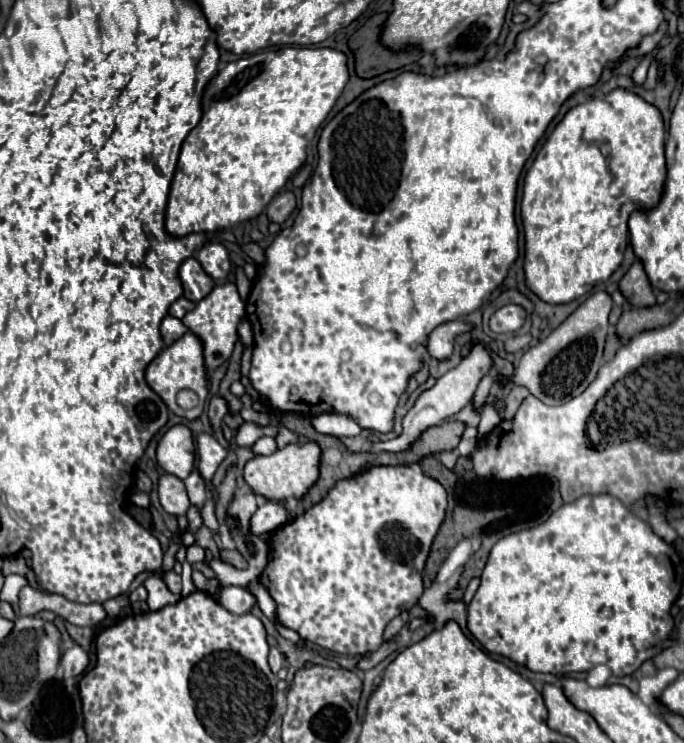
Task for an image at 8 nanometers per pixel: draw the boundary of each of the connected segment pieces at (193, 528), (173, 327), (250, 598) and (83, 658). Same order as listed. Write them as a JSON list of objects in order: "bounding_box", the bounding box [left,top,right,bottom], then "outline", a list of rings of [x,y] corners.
[{"bounding_box":[186,506,203,533],"outline":[[[191,506],[186,513],[188,519],[188,530],[189,532],[195,533],[203,525],[201,512],[194,506]]]},{"bounding_box":[160,316,186,346],"outline":[[[166,316],[160,324],[160,334],[162,334],[162,340],[164,340],[166,346],[176,342],[184,332],[186,332],[186,326],[174,316]]]},{"bounding_box":[218,586,256,614],"outline":[[[228,586],[218,600],[232,614],[246,614],[256,604],[256,596],[246,586]]]},{"bounding_box":[60,646,88,678],"outline":[[[72,646],[70,650],[62,652],[60,666],[64,670],[64,678],[80,678],[88,666],[88,652],[84,652],[80,646]]]}]

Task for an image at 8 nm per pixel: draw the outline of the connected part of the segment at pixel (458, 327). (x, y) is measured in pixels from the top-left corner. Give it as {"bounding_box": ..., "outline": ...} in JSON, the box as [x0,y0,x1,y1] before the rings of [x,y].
{"bounding_box":[426,320,470,360],"outline":[[[452,320],[452,322],[444,322],[444,324],[436,326],[436,330],[432,330],[432,334],[428,336],[428,342],[426,342],[428,354],[436,360],[448,358],[446,352],[452,352],[456,334],[462,334],[466,330],[470,330],[470,324],[460,322],[460,320]]]}

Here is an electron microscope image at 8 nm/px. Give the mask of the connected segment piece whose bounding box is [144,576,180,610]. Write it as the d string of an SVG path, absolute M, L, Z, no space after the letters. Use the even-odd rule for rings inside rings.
M158 576L146 578L146 580L144 580L144 588L148 590L148 606L150 606L152 610L160 610L162 606L174 604L174 602L180 600L178 596L170 594L170 590L168 590L166 584L164 584L164 580L158 578Z

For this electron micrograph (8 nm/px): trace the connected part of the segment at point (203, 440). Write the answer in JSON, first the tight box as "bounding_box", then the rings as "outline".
{"bounding_box":[196,434,226,490],"outline":[[[200,434],[196,438],[197,451],[200,454],[200,470],[202,470],[202,476],[204,476],[204,484],[206,484],[206,490],[214,490],[214,484],[212,484],[212,478],[214,478],[214,472],[216,468],[222,464],[222,460],[226,458],[226,448],[222,448],[218,444],[218,440],[210,434]]]}

